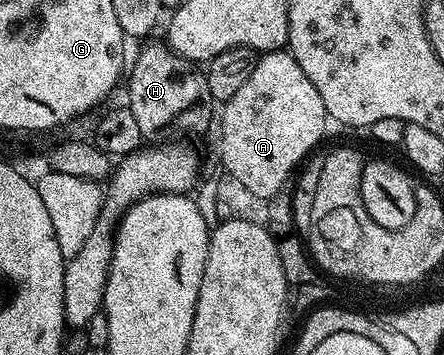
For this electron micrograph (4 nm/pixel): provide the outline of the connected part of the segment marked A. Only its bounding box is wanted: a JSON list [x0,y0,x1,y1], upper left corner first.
[219,51,327,199]

